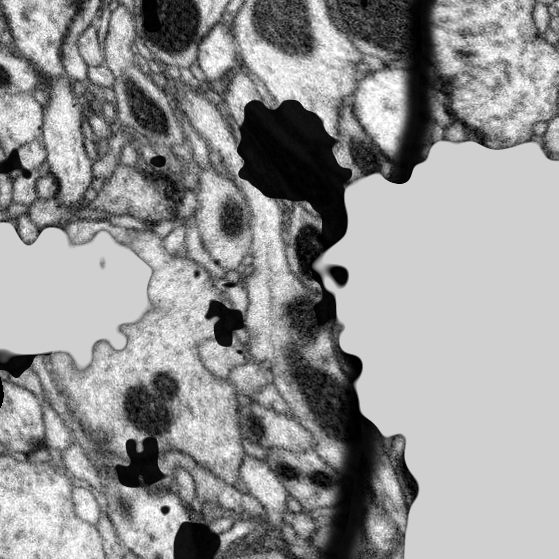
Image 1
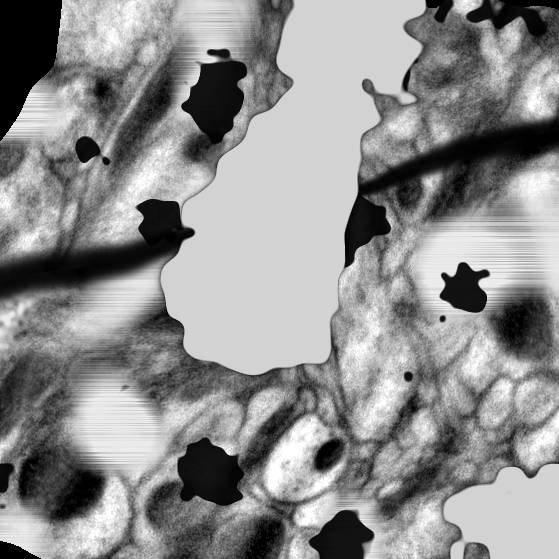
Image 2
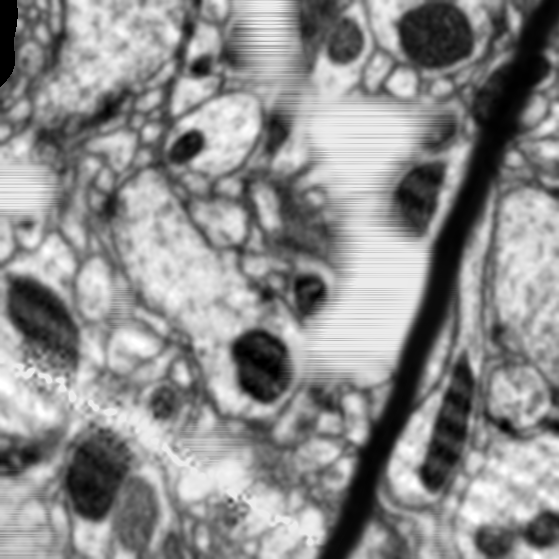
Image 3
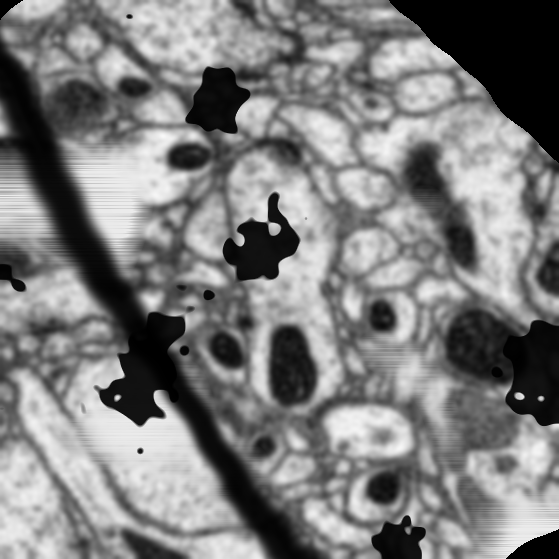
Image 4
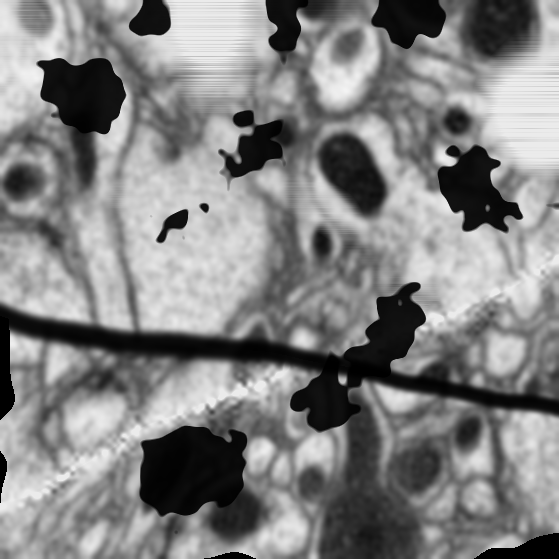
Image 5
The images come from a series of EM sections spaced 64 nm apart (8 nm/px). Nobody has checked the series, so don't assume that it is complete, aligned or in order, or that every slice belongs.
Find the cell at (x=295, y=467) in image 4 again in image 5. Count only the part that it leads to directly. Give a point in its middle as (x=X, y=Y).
(x=289, y=79)

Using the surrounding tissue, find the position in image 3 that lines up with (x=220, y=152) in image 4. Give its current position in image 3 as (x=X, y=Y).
(x=157, y=163)

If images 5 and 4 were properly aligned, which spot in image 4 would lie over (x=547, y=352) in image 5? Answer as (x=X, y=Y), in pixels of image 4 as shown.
(x=284, y=77)

